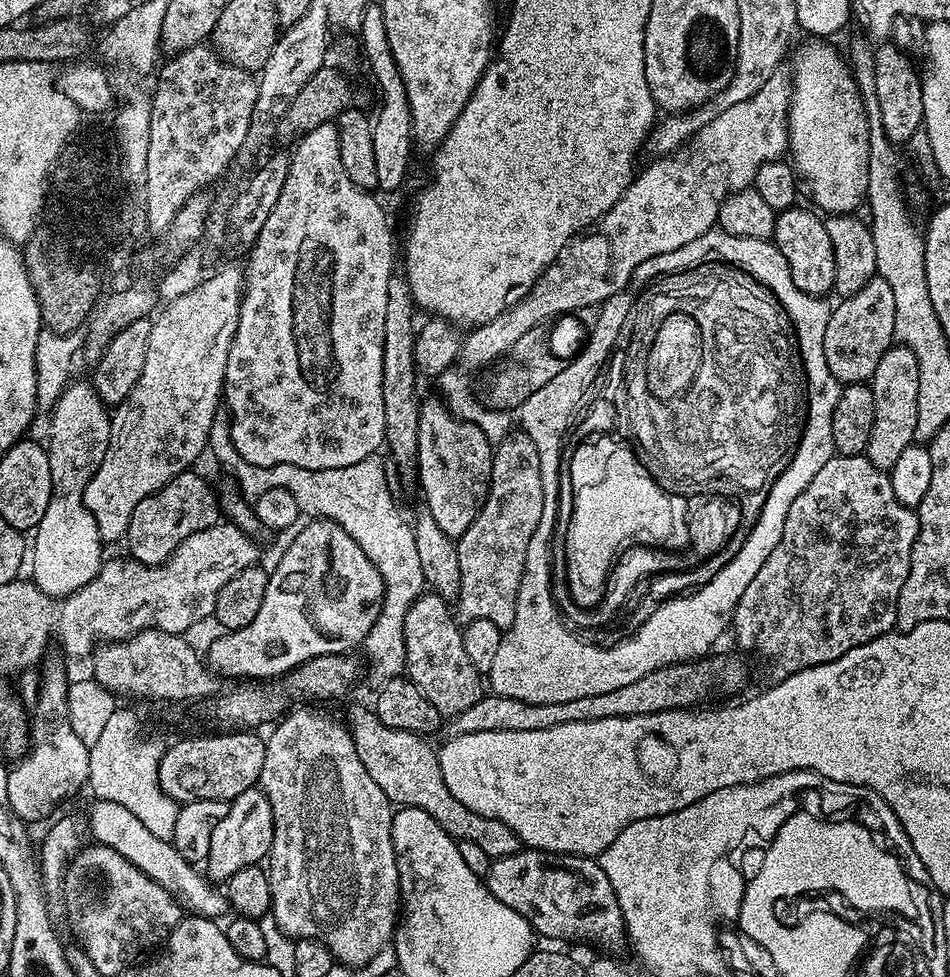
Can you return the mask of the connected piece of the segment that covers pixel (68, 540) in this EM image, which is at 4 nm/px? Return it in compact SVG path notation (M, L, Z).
M69 383L56 403L62 404L64 400L64 476L50 476L50 506L46 506L46 514L42 514L42 522L38 522L30 540L30 579L46 595L57 598L74 594L86 586L86 582L100 573L106 556L98 522L94 522L94 514L84 505L84 491L102 458L106 458L112 417L91 383L76 383Z

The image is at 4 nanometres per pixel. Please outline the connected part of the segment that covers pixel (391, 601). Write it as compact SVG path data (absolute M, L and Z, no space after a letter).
M217 418L208 435L210 452L228 472L236 475L240 483L239 491L245 497L255 498L266 494L266 490L281 488L294 494L294 502L298 502L301 513L308 518L333 520L362 546L362 554L374 562L378 574L382 574L384 583L384 601L376 616L370 634L364 639L362 652L368 655L366 660L366 680L372 686L390 682L394 678L404 676L406 669L406 642L404 627L406 614L410 606L425 591L426 585L422 574L422 565L418 558L418 546L414 546L412 524L400 517L400 508L392 497L392 488L388 485L388 472L380 461L379 455L362 458L362 462L354 462L354 466L342 466L334 470L306 470L302 466L279 464L263 468L246 462L234 450L232 439L228 433L229 421Z

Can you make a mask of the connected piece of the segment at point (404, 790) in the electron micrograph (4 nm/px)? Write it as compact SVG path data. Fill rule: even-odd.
M371 707L350 709L346 723L354 742L354 750L358 758L362 758L362 766L366 766L366 774L378 782L382 794L386 794L393 806L426 810L426 814L430 814L430 818L434 818L453 840L469 840L474 847L481 848L488 858L512 856L521 851L518 834L514 834L510 826L500 820L488 820L485 816L474 814L474 810L462 806L462 802L458 802L458 798L446 790L437 749L432 749L425 737L386 726Z

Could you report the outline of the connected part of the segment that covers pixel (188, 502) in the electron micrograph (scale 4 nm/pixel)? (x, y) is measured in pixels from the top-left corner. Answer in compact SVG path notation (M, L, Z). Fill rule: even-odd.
M196 470L178 474L166 486L162 486L154 494L142 498L138 506L134 506L134 514L130 514L130 522L126 533L127 555L139 564L163 564L173 552L190 538L190 534L198 534L198 530L206 530L221 519L221 501L215 492Z

